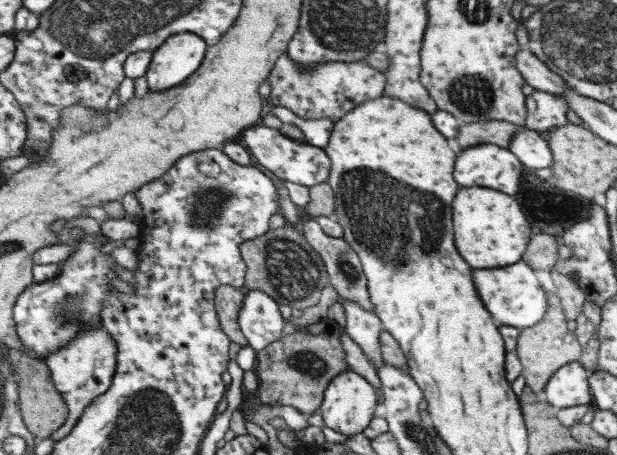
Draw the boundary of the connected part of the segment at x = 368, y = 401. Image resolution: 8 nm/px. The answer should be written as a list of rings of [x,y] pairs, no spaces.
[[[351,369],[337,375],[329,383],[324,397],[325,399],[323,404],[321,404],[320,410],[325,425],[347,436],[365,431],[369,427],[373,416],[382,411],[381,404],[377,402],[377,391],[374,385],[369,383],[365,376]]]

